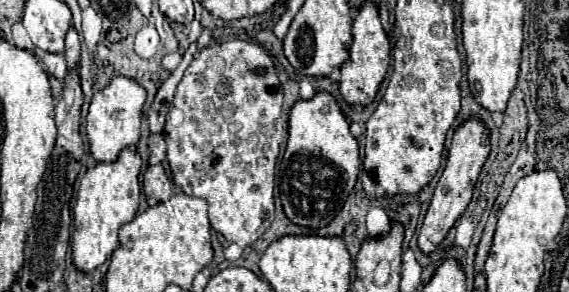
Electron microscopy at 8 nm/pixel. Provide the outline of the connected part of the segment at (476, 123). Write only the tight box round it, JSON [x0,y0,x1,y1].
[419,118,489,254]

